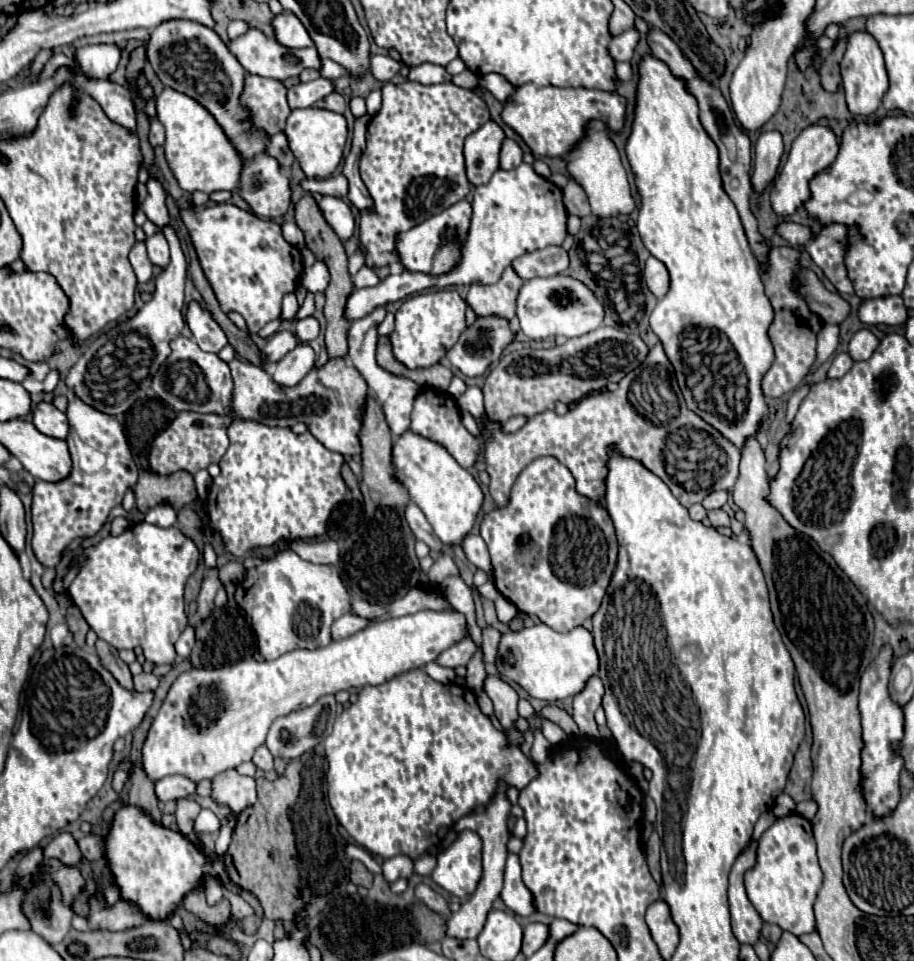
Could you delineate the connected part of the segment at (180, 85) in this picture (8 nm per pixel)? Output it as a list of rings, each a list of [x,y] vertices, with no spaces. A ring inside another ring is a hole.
[[[172,19],[150,31],[146,57],[166,87],[196,99],[214,115],[236,151],[242,155],[244,169],[240,177],[240,195],[252,207],[254,215],[262,219],[280,219],[290,207],[290,181],[278,161],[264,153],[266,135],[262,131],[252,133],[246,121],[248,113],[238,105],[238,95],[244,87],[244,67],[240,67],[220,35],[202,23]]]

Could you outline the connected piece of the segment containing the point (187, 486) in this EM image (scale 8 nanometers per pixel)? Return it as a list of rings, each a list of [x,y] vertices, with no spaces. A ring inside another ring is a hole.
[[[142,459],[142,469],[144,471],[140,471],[138,483],[134,487],[136,507],[142,513],[160,503],[168,503],[174,509],[182,509],[184,505],[196,499],[196,487],[190,473],[176,471],[168,477],[158,477],[144,467],[144,459]]]

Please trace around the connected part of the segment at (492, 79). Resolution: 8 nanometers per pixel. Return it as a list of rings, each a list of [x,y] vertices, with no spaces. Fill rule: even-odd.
[[[488,73],[488,75],[480,75],[480,87],[486,87],[498,101],[506,101],[506,97],[514,91],[512,83],[508,83],[508,79],[504,79],[504,75],[496,75],[496,73]]]

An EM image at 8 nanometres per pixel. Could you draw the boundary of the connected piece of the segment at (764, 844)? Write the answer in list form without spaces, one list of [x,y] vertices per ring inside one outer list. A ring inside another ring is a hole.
[[[794,813],[778,819],[770,829],[766,829],[758,839],[756,863],[746,871],[744,885],[748,899],[764,921],[774,923],[784,931],[792,931],[796,937],[814,931],[816,923],[812,905],[822,885],[822,871],[816,859],[810,821]]]

